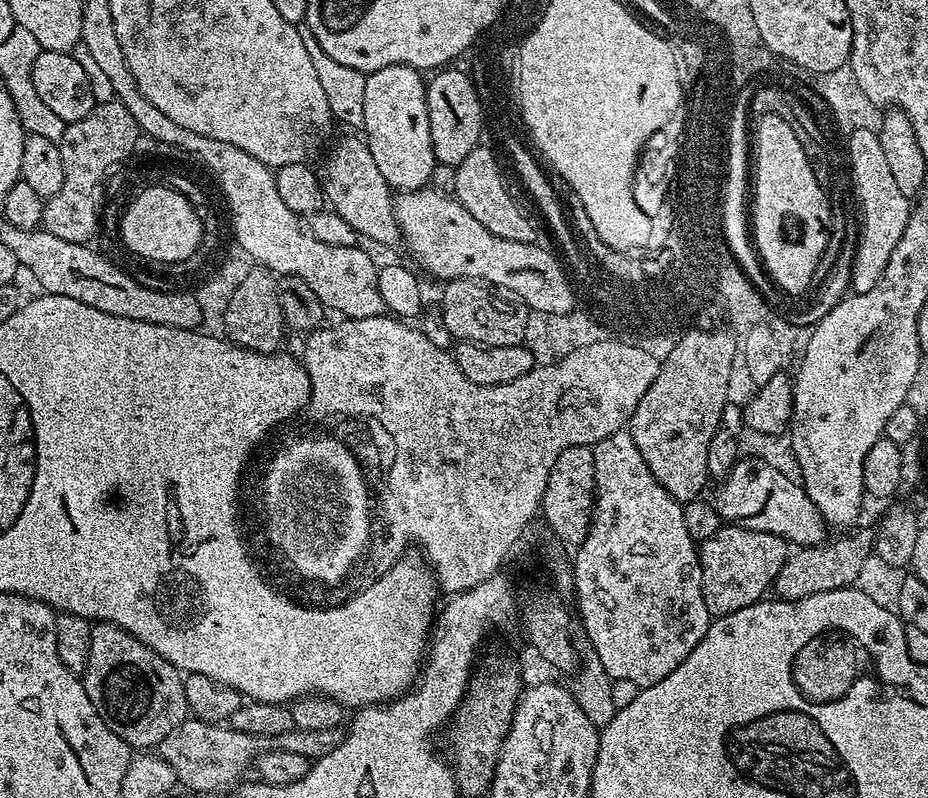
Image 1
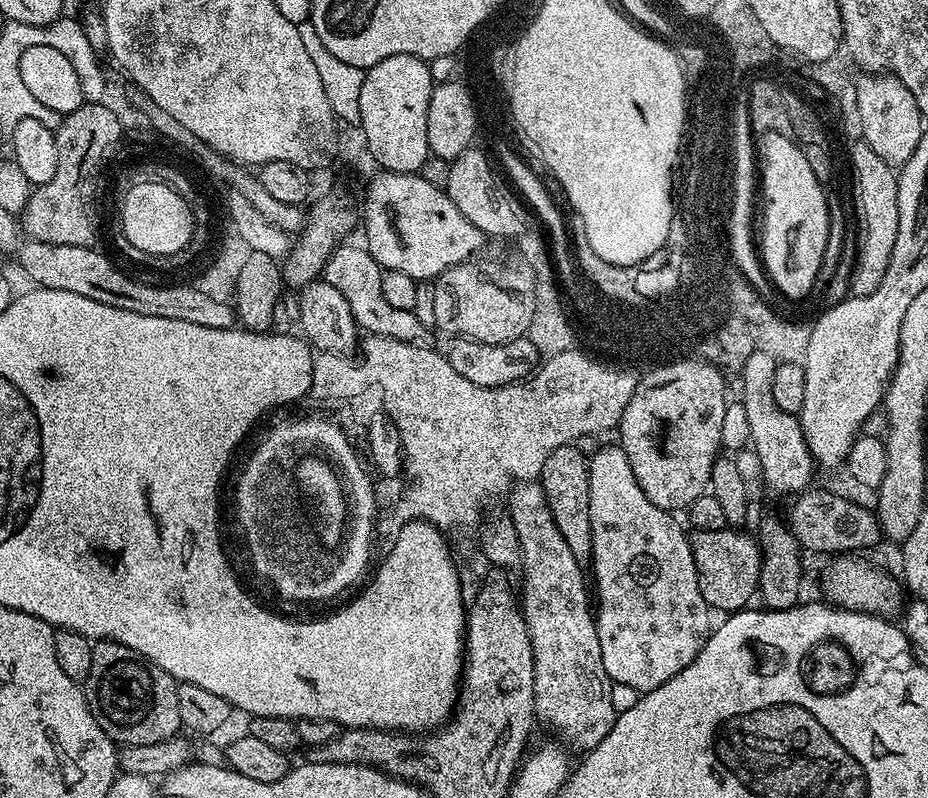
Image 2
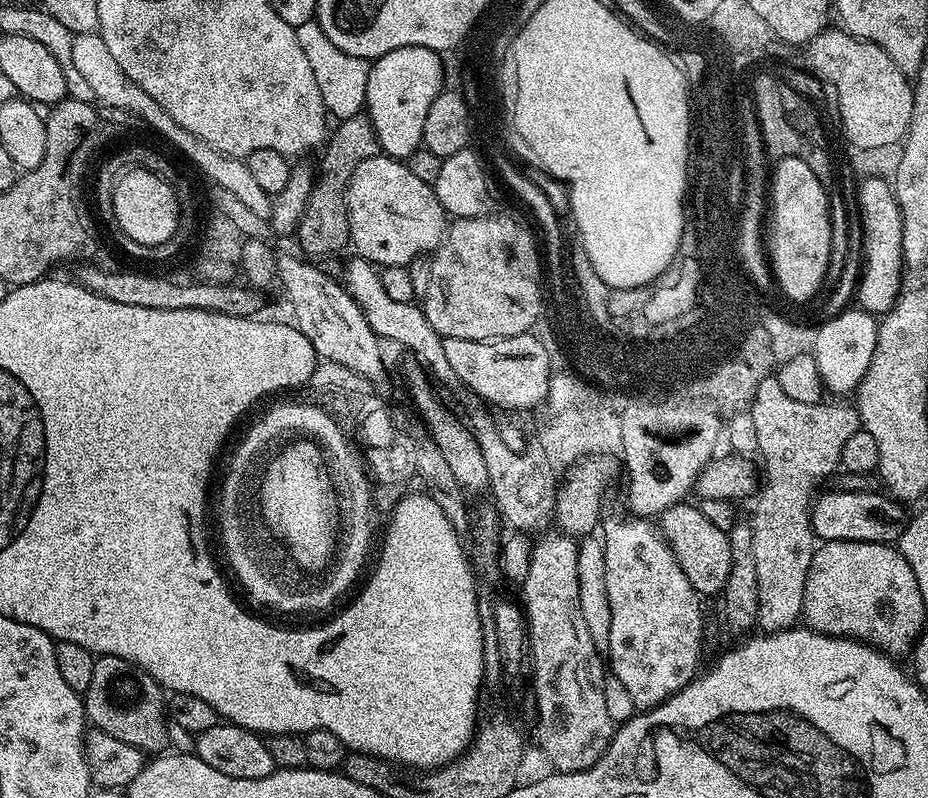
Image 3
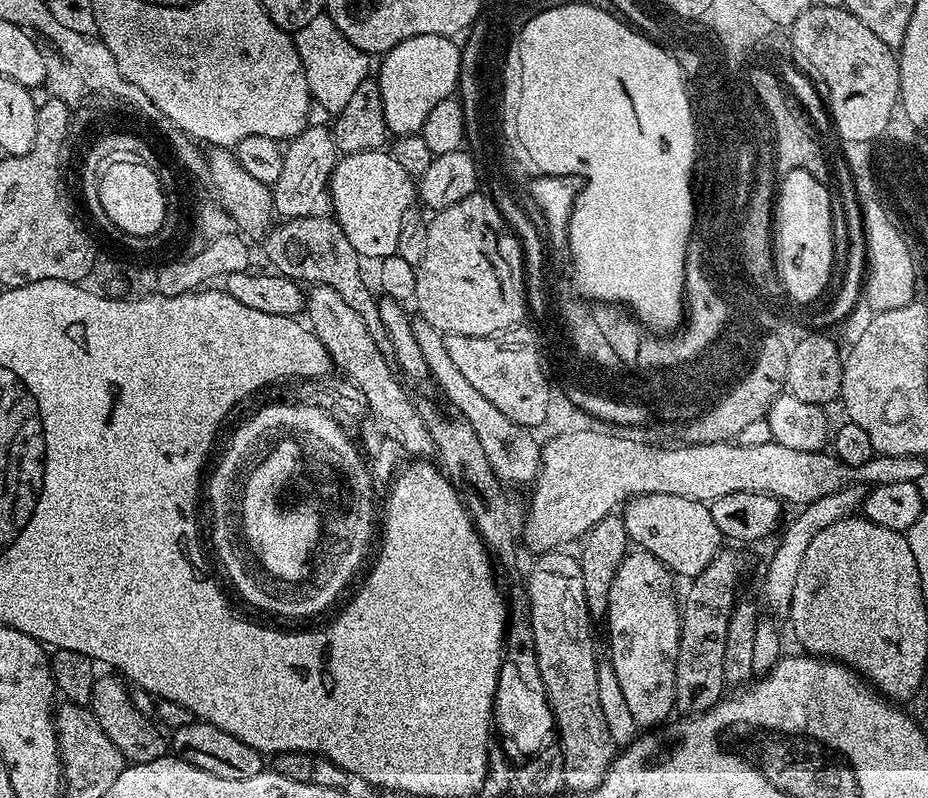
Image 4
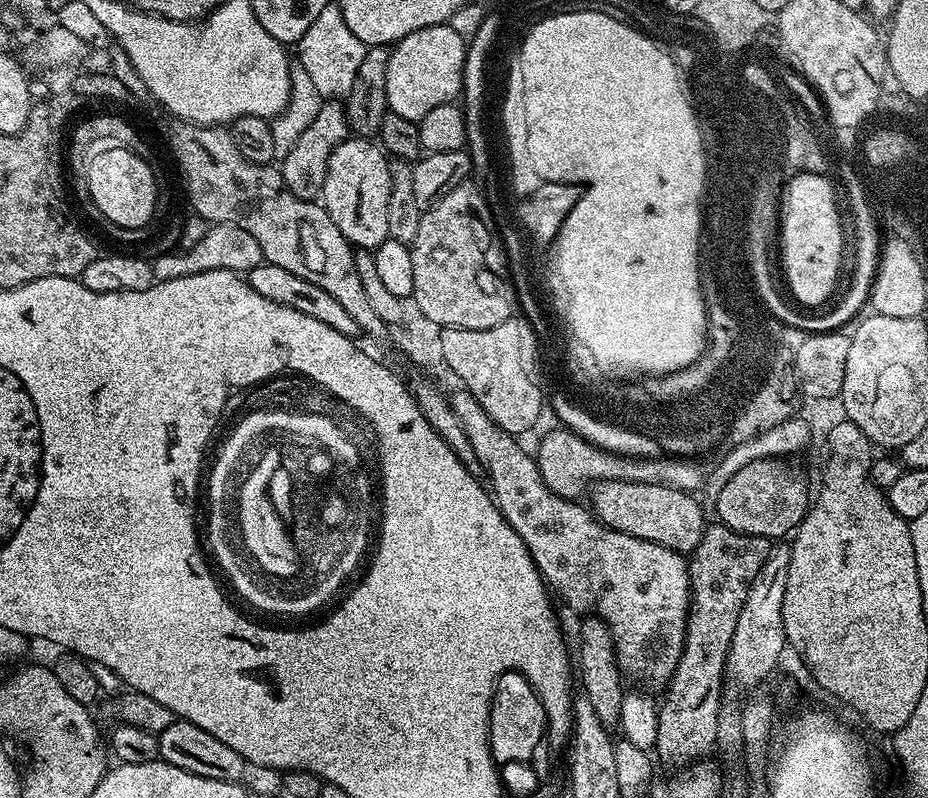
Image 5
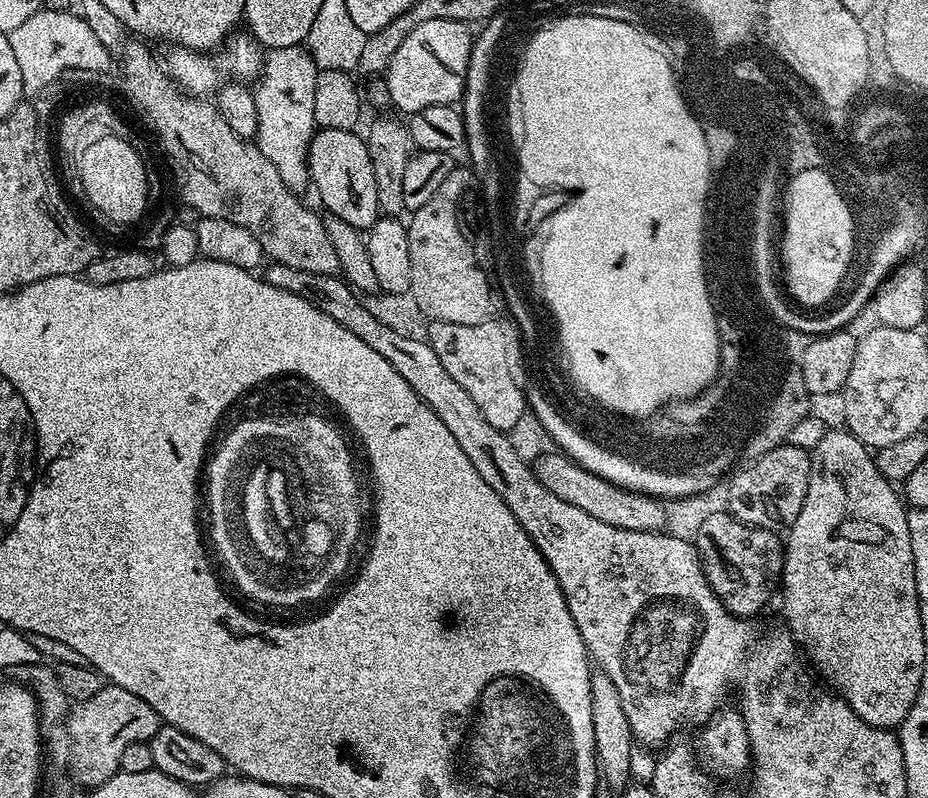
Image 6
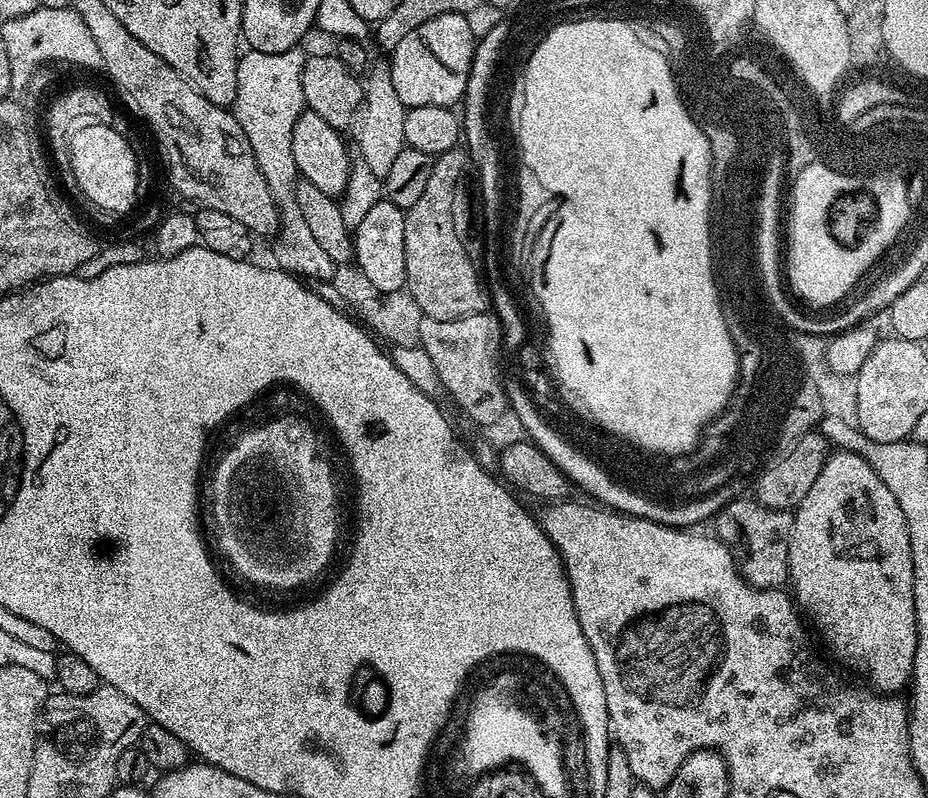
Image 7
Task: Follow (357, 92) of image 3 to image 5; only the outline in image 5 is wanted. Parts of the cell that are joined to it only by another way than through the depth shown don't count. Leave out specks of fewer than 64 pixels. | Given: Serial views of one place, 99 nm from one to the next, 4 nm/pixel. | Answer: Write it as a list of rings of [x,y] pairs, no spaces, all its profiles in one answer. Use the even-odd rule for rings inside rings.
[[[334,2],[322,6],[318,18],[306,29],[306,34],[295,45],[294,56],[298,66],[306,70],[306,75],[314,82],[321,98],[332,98],[335,92],[346,94],[350,86],[354,86],[354,78],[358,75],[358,65],[364,57],[365,44],[346,26],[346,18],[342,18],[342,10]]]

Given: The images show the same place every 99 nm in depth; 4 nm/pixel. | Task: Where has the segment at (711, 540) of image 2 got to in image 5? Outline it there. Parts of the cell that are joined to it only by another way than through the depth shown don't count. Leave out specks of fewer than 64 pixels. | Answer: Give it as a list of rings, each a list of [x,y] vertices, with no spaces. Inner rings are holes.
[[[601,480],[591,485],[590,496],[591,492],[591,511],[605,528],[666,546],[681,554],[691,554],[702,542],[706,527],[704,512],[695,500],[697,497],[680,488],[671,488],[665,484]]]

